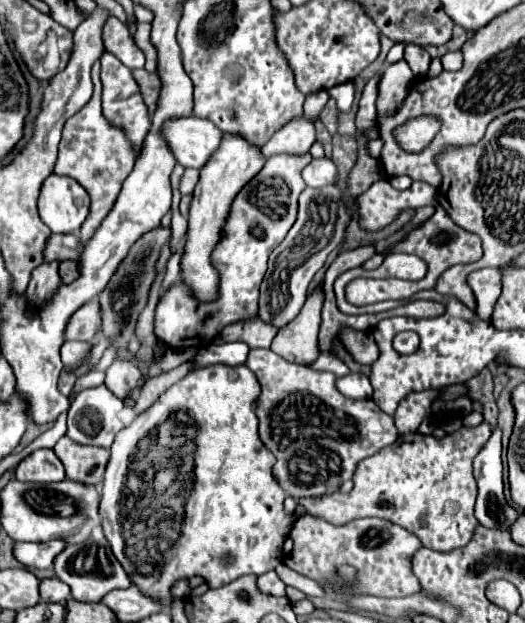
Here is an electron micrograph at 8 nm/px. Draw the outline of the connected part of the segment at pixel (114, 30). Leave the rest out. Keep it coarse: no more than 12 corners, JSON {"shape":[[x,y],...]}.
{"shape":[[109,16],[102,28],[105,50],[131,70],[144,68],[145,54],[128,26]]}

